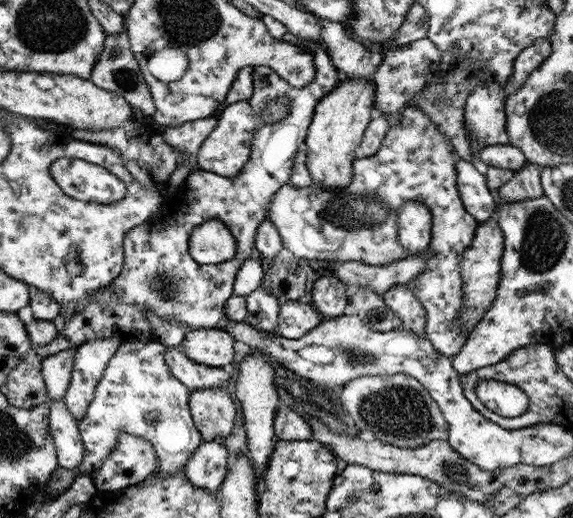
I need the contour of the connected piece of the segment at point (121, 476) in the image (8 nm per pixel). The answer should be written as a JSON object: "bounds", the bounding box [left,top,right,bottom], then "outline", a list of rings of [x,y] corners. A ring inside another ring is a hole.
{"bounds":[94,431,156,493],"outline":[[[120,431],[115,447],[103,462],[94,483],[105,493],[125,489],[147,479],[156,468],[156,461],[151,442]]]}

